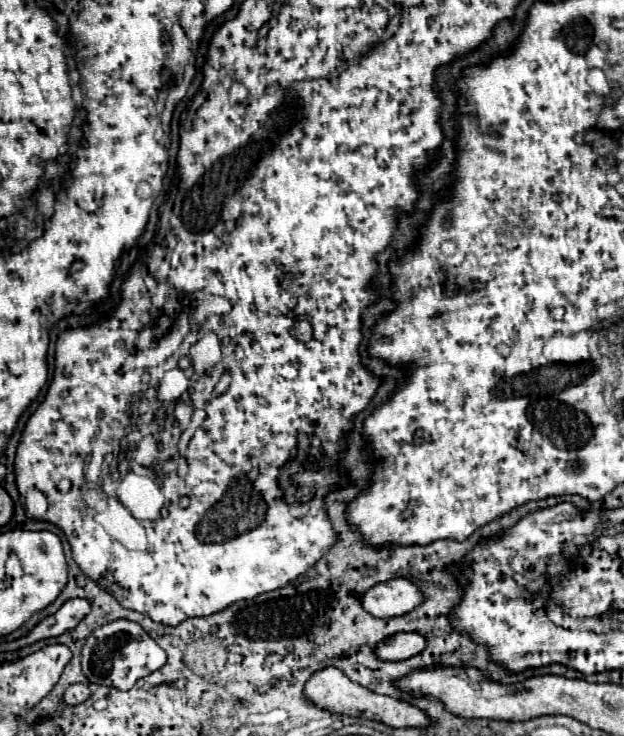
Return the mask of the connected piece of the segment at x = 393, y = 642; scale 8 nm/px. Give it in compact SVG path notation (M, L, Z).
M395 633L377 645L377 657L383 661L403 661L425 649L425 637L419 633Z

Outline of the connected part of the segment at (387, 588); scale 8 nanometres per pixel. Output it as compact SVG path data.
M391 579L379 583L365 597L365 611L379 619L397 617L409 613L423 601L423 595L409 579Z

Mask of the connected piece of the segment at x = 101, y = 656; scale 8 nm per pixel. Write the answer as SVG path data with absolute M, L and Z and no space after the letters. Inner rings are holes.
M117 619L113 623L95 629L87 637L81 655L83 655L81 657L83 675L89 679L89 683L115 687L121 691L131 689L137 679L161 669L167 661L165 651L145 633L145 629L127 619Z

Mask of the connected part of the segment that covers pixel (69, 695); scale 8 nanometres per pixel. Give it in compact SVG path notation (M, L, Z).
M71 685L65 691L65 703L67 705L79 705L91 697L91 691L87 685Z

